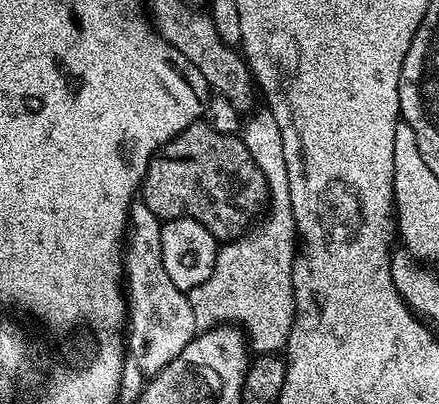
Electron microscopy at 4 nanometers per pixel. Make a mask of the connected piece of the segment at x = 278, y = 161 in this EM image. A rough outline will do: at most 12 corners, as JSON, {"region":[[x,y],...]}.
{"region":[[272,112],[241,139],[269,213],[216,251],[187,298],[198,329],[235,317],[256,353],[286,349],[297,237]]}

